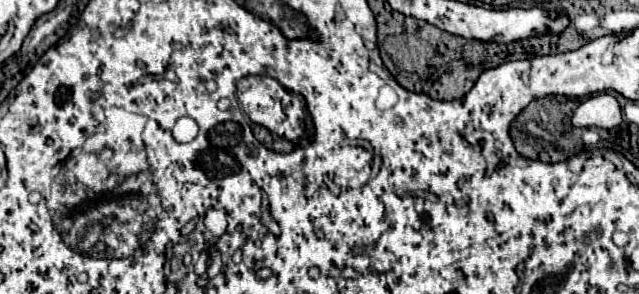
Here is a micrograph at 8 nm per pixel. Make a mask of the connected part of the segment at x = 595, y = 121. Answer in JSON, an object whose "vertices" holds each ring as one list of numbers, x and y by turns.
{"vertices":[[596,94,592,98,588,98,586,102,582,102,574,116,572,116,572,124,576,128,616,128,622,122,622,112,618,106,618,100,612,94]]}

